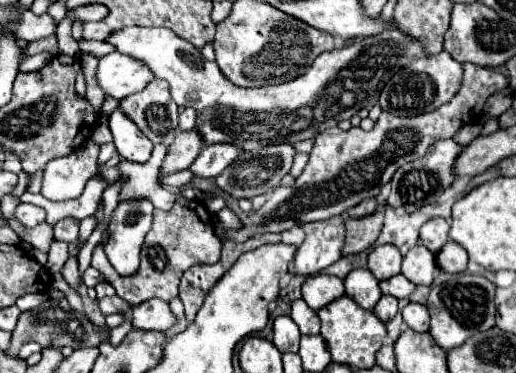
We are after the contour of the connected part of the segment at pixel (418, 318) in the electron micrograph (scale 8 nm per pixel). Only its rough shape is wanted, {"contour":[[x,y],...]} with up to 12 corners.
{"contour":[[409,303],[403,321],[415,331],[429,329],[429,311],[421,303]]}

